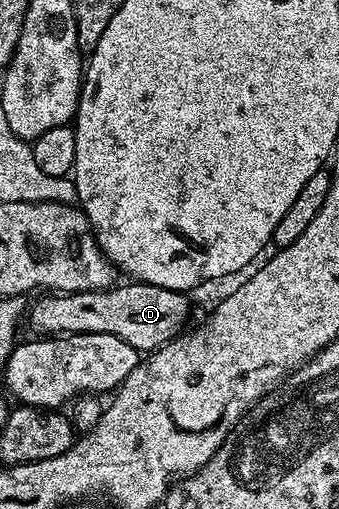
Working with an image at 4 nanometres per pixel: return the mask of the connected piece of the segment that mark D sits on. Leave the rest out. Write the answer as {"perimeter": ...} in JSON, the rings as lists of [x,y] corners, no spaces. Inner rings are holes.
{"perimeter":[[[142,283],[116,284],[110,289],[91,289],[87,293],[59,293],[58,295],[43,295],[35,306],[30,306],[31,325],[39,335],[70,335],[72,333],[104,333],[117,335],[117,339],[125,339],[129,347],[140,351],[160,349],[168,341],[175,340],[184,332],[183,324],[191,313],[191,305],[187,293],[178,293],[172,289],[162,289],[156,285]]]}

